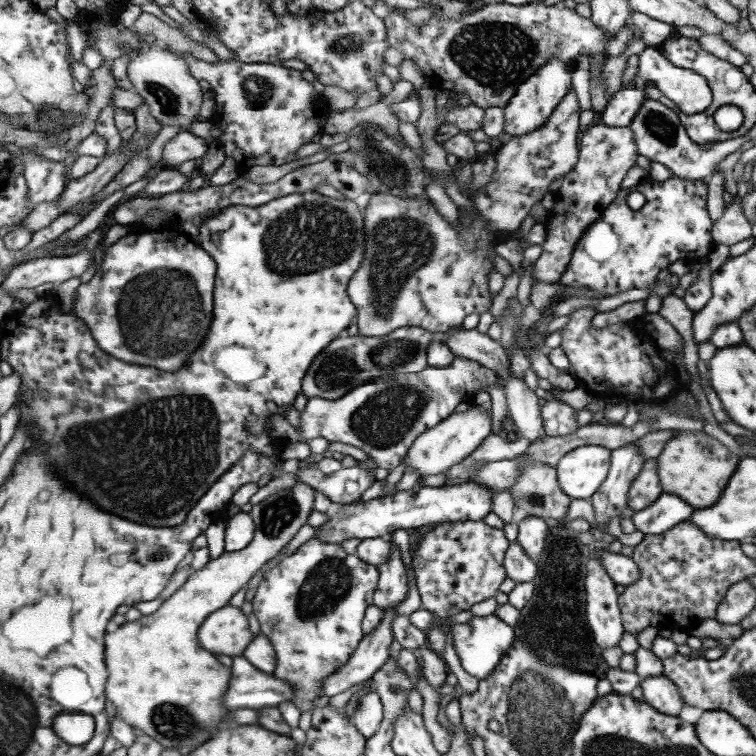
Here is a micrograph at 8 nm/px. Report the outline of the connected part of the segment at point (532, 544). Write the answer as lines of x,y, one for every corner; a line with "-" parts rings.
527,516
525,520
519,522
517,544
523,548
523,552
531,560
537,560
537,556
543,552
545,540
549,536
549,526
551,526
551,522
543,520
543,518
531,518
531,516

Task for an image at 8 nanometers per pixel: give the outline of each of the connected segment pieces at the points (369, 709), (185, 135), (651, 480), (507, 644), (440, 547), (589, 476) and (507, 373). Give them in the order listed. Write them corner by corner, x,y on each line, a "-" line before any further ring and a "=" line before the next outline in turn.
371,692
367,698
363,698
353,714
355,728
367,738
373,738
379,732
383,720
385,720
385,708
377,692
=
179,132
175,138
171,138
163,148
163,162
171,166
185,164
195,158
205,158
211,150
211,142
205,142
203,138
191,134
191,132
=
645,460
641,472
631,482
631,488
627,492
627,506
631,506
635,512
641,512
643,508
651,506
661,496
661,484
657,474
657,460
=
497,614
485,616
485,618
475,618
467,624
455,624
451,630
453,630
453,646
457,650
463,670
467,674
475,676
479,682
485,680
487,676
493,676
493,672
501,666
503,656
511,650
511,644
515,642
513,626
509,626
=
481,520
437,524
437,528
425,534
425,540
419,542
413,560
423,604
421,608
439,618
449,618
469,610
473,604
493,598
505,580
505,546
503,528
491,528
=
579,446
557,464
559,490
573,498
589,500
609,472
611,450
603,446
=
455,330
449,340
447,340
447,346
449,350
453,350
457,356
461,358
469,358
469,360
477,360
481,362
483,366
489,366
493,370
497,370
497,374
501,374
503,378
503,392
505,392
505,398
507,398
507,412
509,412
509,418
515,422
515,426
519,428
519,434
525,436
529,442
535,442
537,438
543,438
545,436
545,430
543,430
543,420
541,420
541,412
539,412
539,406
537,406
537,396
533,392
533,384
525,378
515,378
511,374
511,368
509,368
509,358
505,356
505,350
501,346
501,342
495,342
491,340
487,334
481,334
479,330

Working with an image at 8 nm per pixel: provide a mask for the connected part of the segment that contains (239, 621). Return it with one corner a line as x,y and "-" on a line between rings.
227,606
209,616
199,632
199,640
207,650
235,658
245,654
255,636
243,608

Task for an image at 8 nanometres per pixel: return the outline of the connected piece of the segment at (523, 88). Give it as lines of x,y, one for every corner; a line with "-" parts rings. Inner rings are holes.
551,58
547,60
547,64
539,66
539,70
529,80
519,84
519,88
513,92
513,98
503,108
505,110
505,132
515,138
515,136
527,136
539,130
549,120
549,116
555,112
555,108
563,102
563,98
569,94
571,70
573,70
571,62

